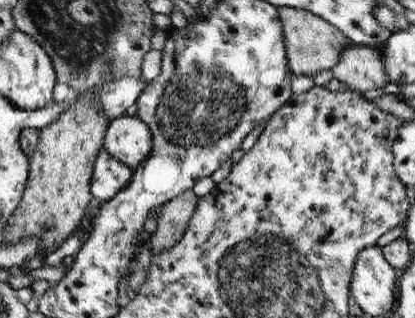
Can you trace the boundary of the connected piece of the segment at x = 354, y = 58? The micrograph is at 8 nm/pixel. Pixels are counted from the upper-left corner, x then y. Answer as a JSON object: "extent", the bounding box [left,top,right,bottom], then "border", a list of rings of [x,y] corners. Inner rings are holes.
{"extent":[331,46,389,89],"border":[[[349,46],[341,52],[339,63],[331,68],[334,84],[337,82],[356,89],[382,89],[389,81],[388,72],[381,57],[369,46]]]}

